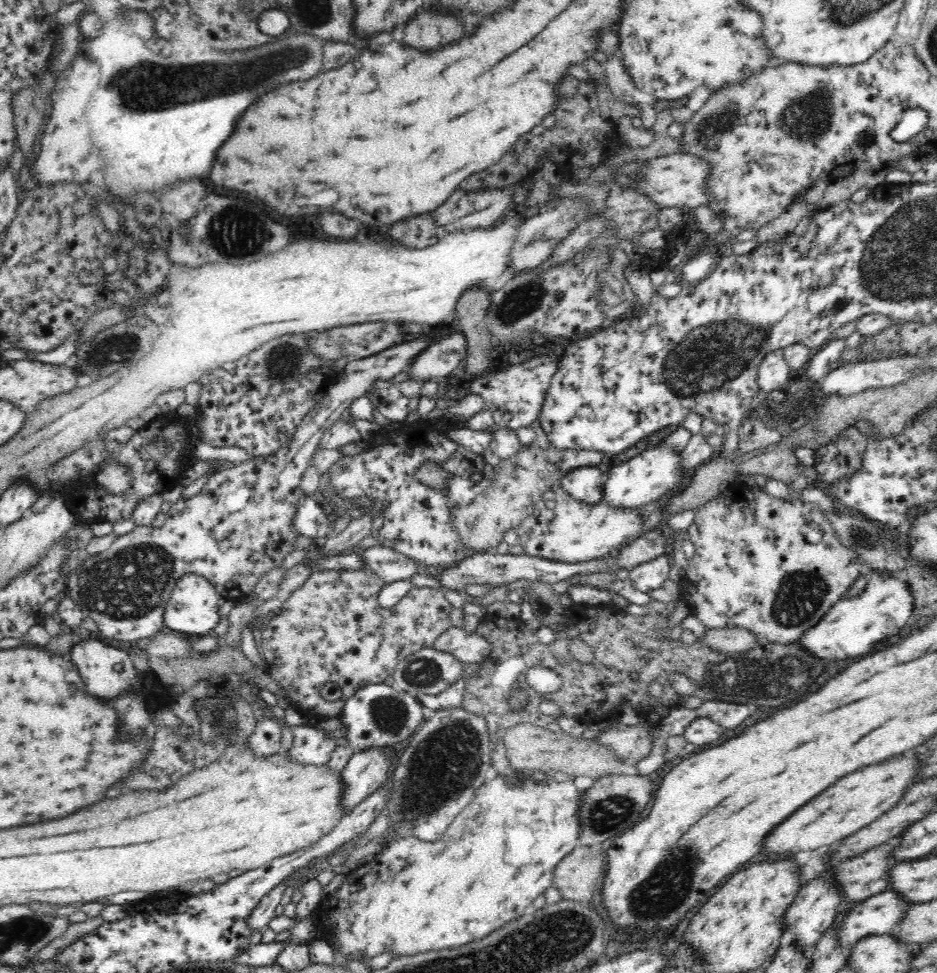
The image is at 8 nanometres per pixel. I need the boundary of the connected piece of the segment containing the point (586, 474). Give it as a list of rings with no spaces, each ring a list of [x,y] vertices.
[[[582,467],[564,474],[560,486],[575,500],[596,504],[604,499],[607,473],[596,467]]]

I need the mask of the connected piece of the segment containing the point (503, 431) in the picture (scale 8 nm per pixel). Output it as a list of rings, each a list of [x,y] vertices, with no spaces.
[[[500,427],[491,429],[490,433],[490,442],[480,455],[486,464],[494,467],[502,459],[510,458],[522,444],[517,437],[516,429]]]

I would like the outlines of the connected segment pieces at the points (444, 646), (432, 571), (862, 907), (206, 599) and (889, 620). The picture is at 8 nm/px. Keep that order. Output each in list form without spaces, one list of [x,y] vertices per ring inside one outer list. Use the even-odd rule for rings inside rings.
[[[448,627],[434,642],[439,651],[454,653],[463,663],[477,662],[481,664],[492,653],[492,643],[477,631],[468,633],[462,627]]]
[[[382,544],[379,547],[367,548],[362,552],[362,557],[368,563],[368,568],[378,573],[378,576],[382,577],[386,583],[412,580],[416,576],[420,576],[422,581],[432,583],[444,570],[455,567],[455,564],[446,566],[424,565]]]
[[[884,890],[856,902],[844,916],[838,912],[833,927],[838,929],[840,943],[851,948],[864,937],[893,933],[913,905],[902,894]]]
[[[186,573],[176,580],[164,610],[163,624],[166,630],[176,630],[188,638],[205,635],[224,620],[226,606],[214,585],[196,573]]]
[[[870,570],[862,574],[845,594],[846,596],[834,604],[814,628],[806,630],[798,646],[804,645],[808,651],[812,651],[820,658],[842,660],[842,658],[864,656],[868,654],[868,650],[870,652],[878,650],[888,636],[898,634],[910,620],[914,608],[914,598],[908,582],[894,578],[888,572]],[[908,598],[910,598],[910,610],[906,610]]]

